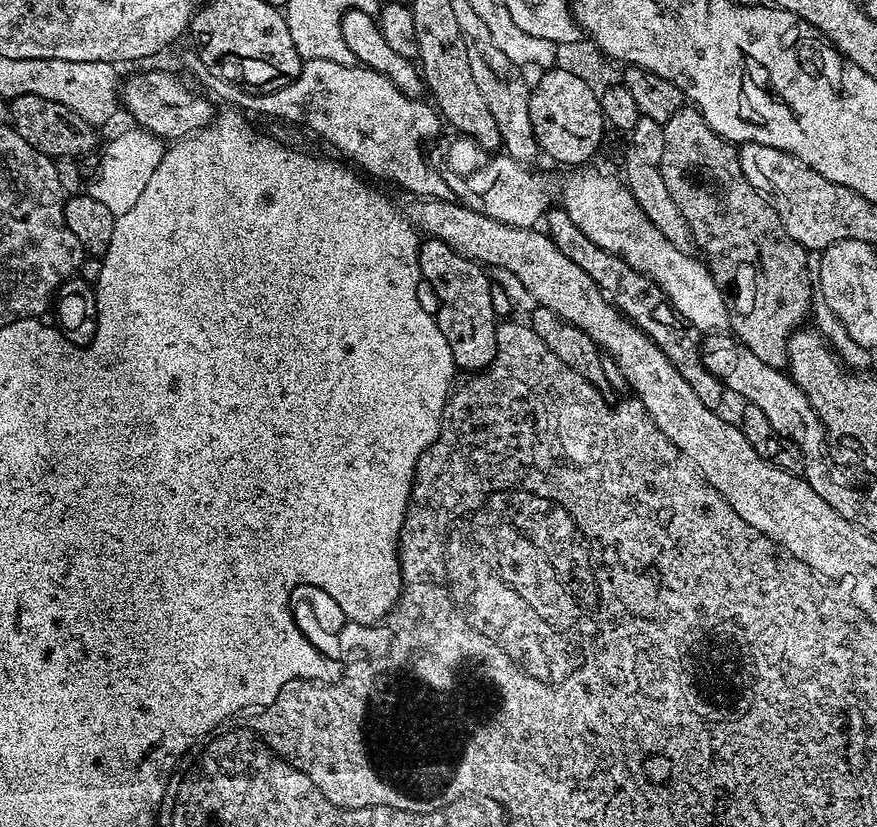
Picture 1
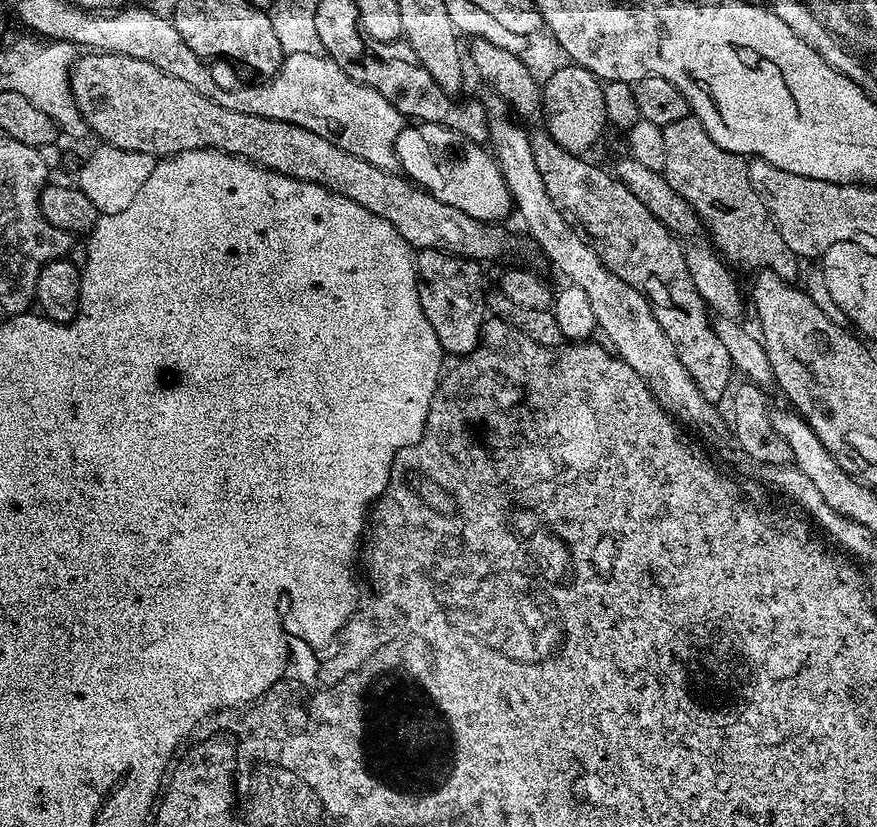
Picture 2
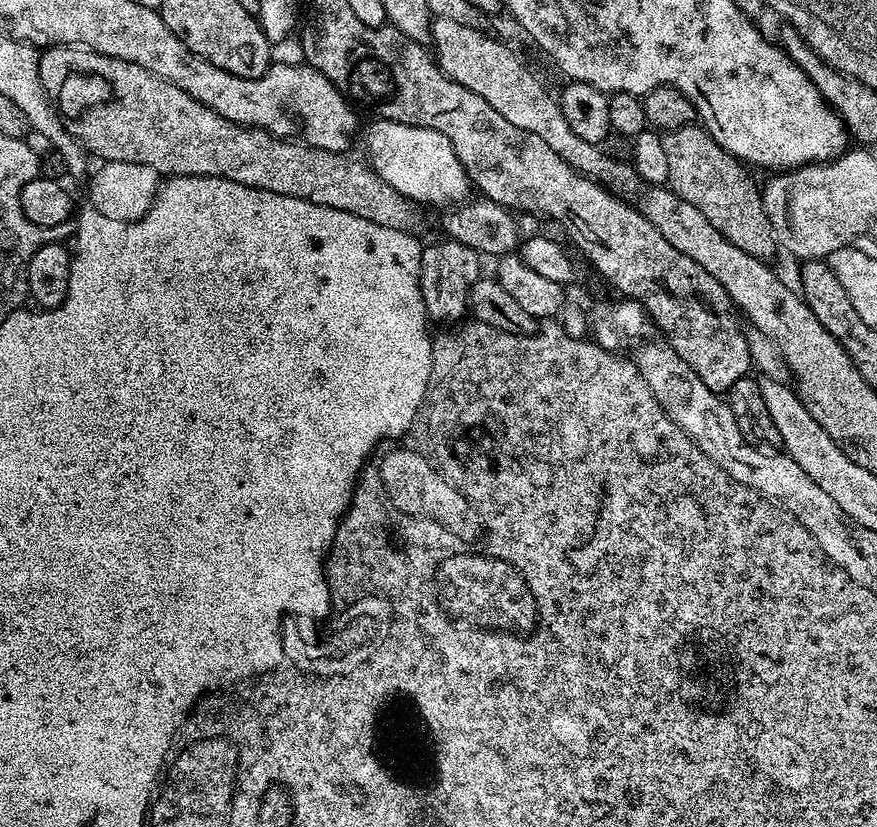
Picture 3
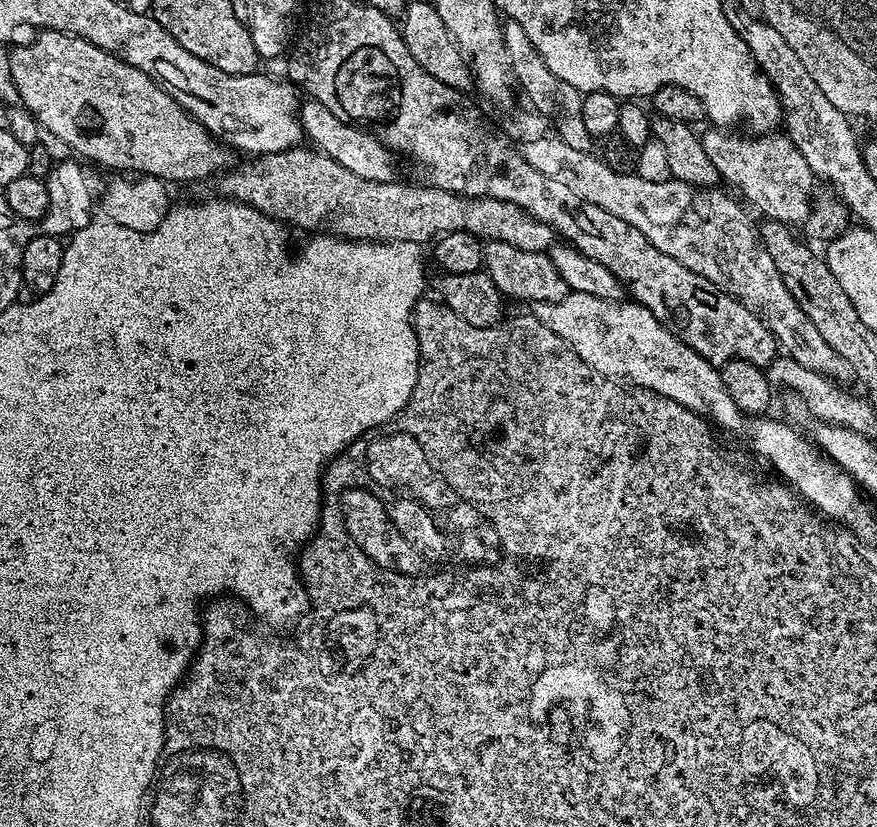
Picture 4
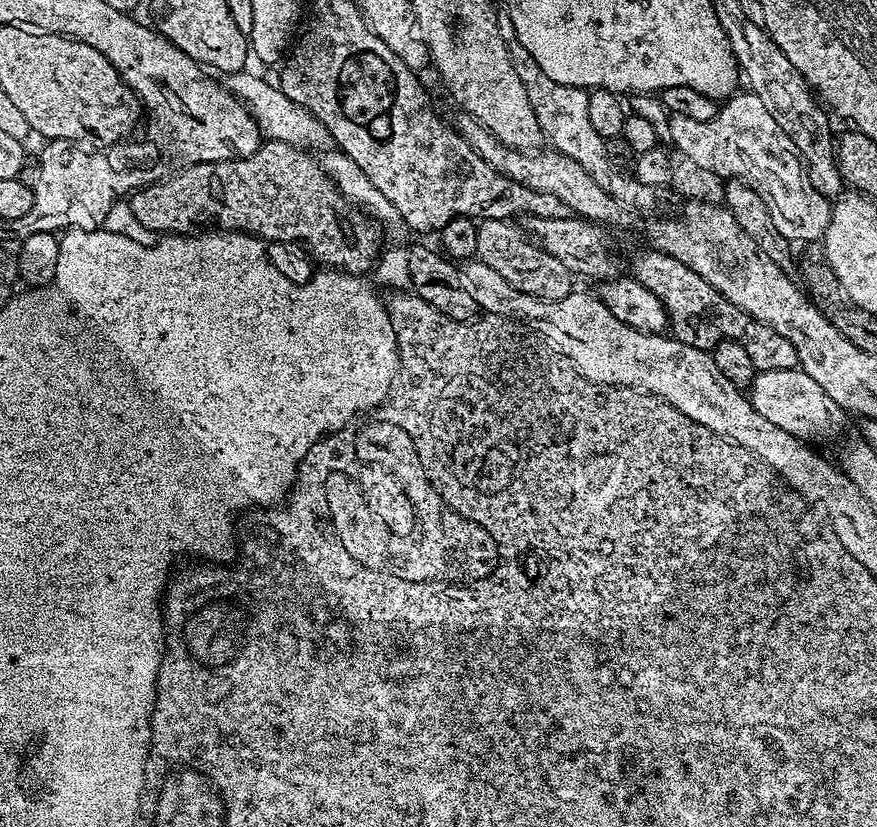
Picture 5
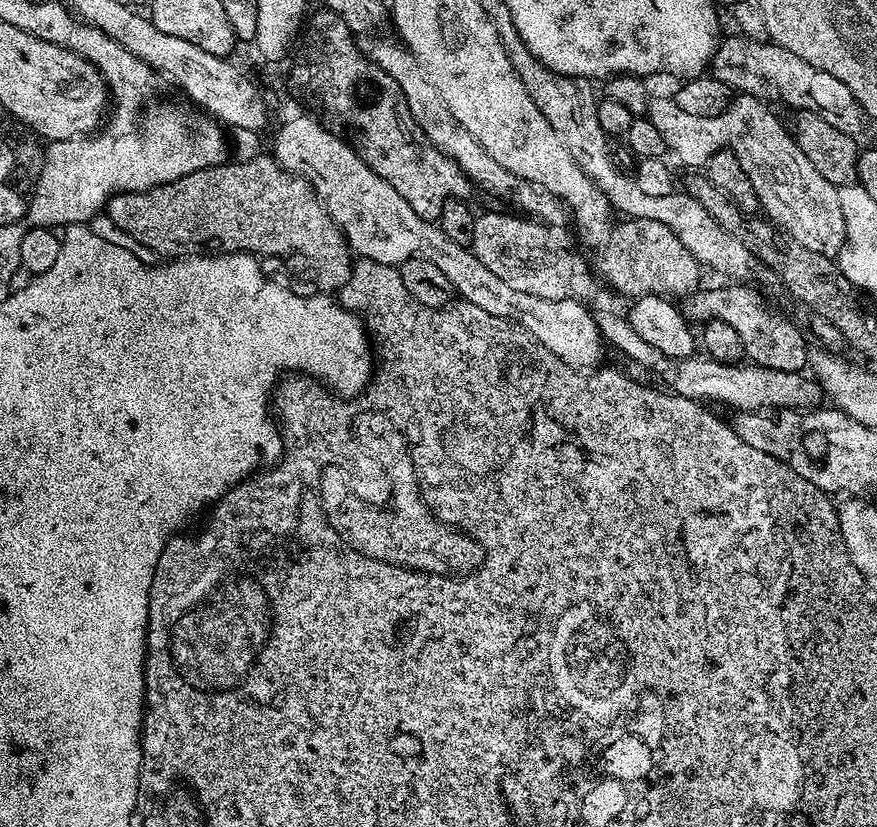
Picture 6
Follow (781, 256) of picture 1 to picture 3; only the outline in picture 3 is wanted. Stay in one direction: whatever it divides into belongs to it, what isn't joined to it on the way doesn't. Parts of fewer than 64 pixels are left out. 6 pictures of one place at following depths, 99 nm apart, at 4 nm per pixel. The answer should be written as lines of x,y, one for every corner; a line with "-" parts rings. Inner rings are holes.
695,123
688,124
685,128
679,128
673,132
663,133
664,149
666,150
666,163
670,166
668,184
673,192
677,192
683,200
690,202
690,206
698,206
706,218
710,218
710,226
720,231
738,250
746,250
746,254
756,256
759,260
771,261
771,256
778,252
772,224
768,221
768,215
764,209
764,197
761,189
756,188
754,181
748,177
749,169
741,161
737,160
716,141
709,132

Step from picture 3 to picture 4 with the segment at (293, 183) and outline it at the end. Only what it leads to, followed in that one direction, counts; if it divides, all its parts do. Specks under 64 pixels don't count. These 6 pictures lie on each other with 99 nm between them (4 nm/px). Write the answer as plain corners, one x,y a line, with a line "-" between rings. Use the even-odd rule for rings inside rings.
47,30
41,31
37,36
40,36
37,40
32,40
21,48
11,49
8,61
10,74
16,83
16,93
39,127
62,138
62,142
66,142
77,157
101,169
121,168
119,171
124,174
155,176
165,182
204,180
211,172
220,174
233,167
233,149
221,144
211,132
206,131
151,76
122,62
114,54
94,46
81,36

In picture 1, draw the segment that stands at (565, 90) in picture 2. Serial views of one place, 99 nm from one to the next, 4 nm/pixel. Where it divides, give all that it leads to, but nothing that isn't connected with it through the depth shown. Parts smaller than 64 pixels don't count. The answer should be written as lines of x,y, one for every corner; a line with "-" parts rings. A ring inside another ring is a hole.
557,66
550,67
549,72
544,72
540,76
537,84
531,85
528,101
530,102
530,126
534,130
536,147
541,153
544,152
552,160
557,160
560,164
572,164
568,166
584,166
588,160
600,148
600,143
604,140
606,125
600,97
575,74
570,74
567,70
562,70

